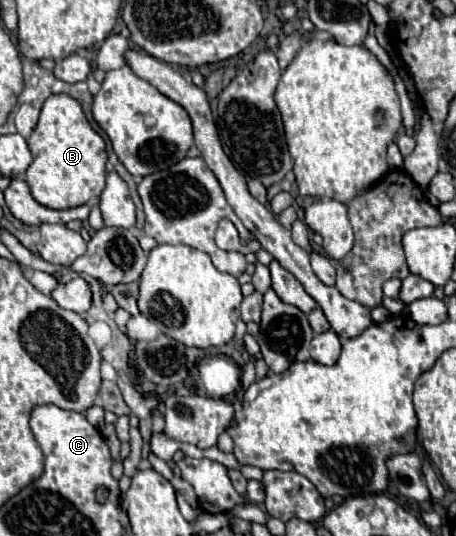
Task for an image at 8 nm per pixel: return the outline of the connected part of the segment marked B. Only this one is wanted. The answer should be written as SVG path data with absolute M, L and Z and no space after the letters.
M51 95L43 103L37 127L27 143L33 153L27 183L39 203L51 209L71 209L101 195L107 175L105 141L89 125L77 99L71 99L71 95Z

